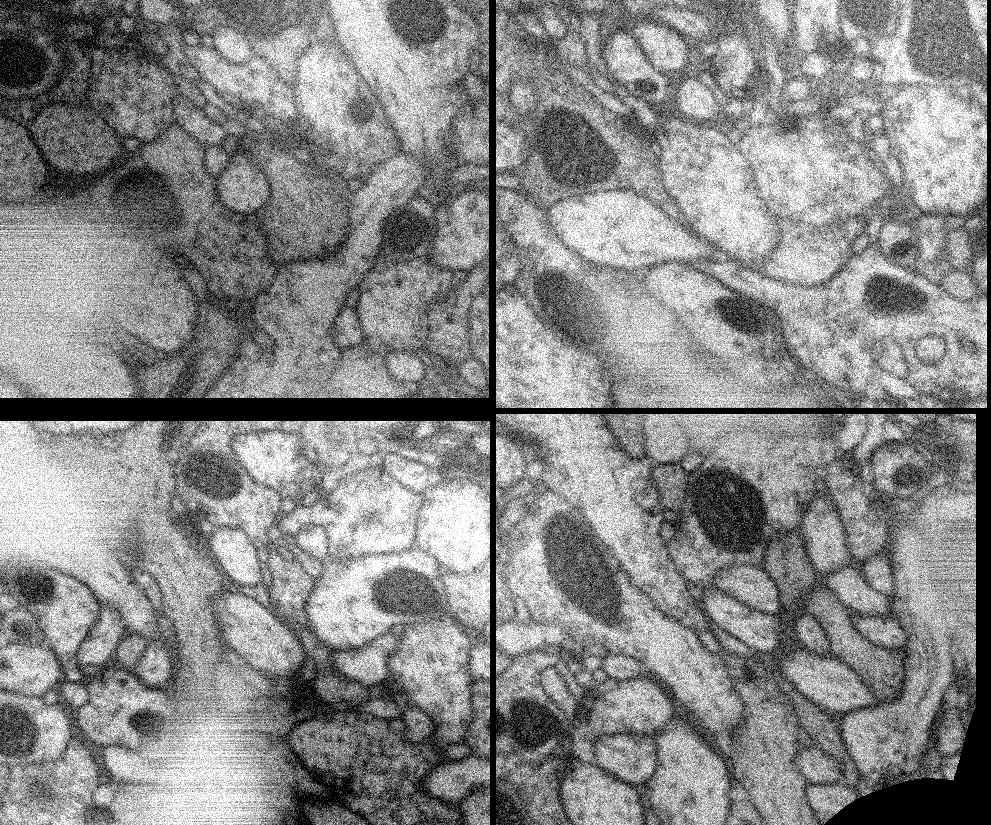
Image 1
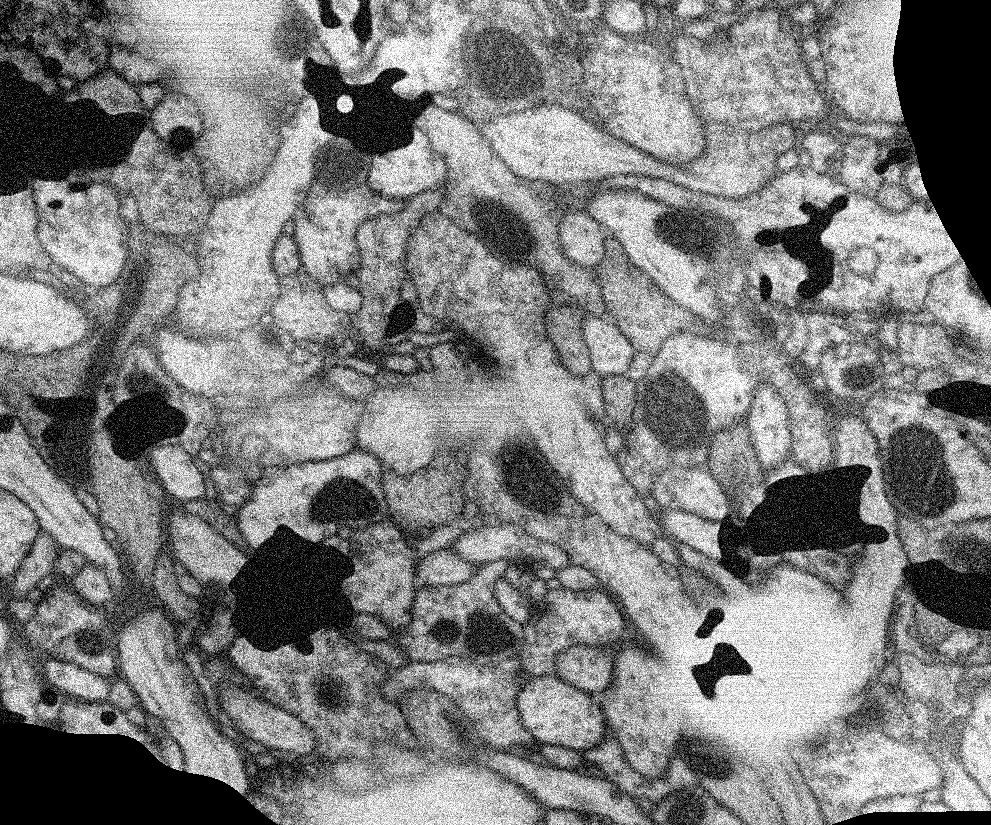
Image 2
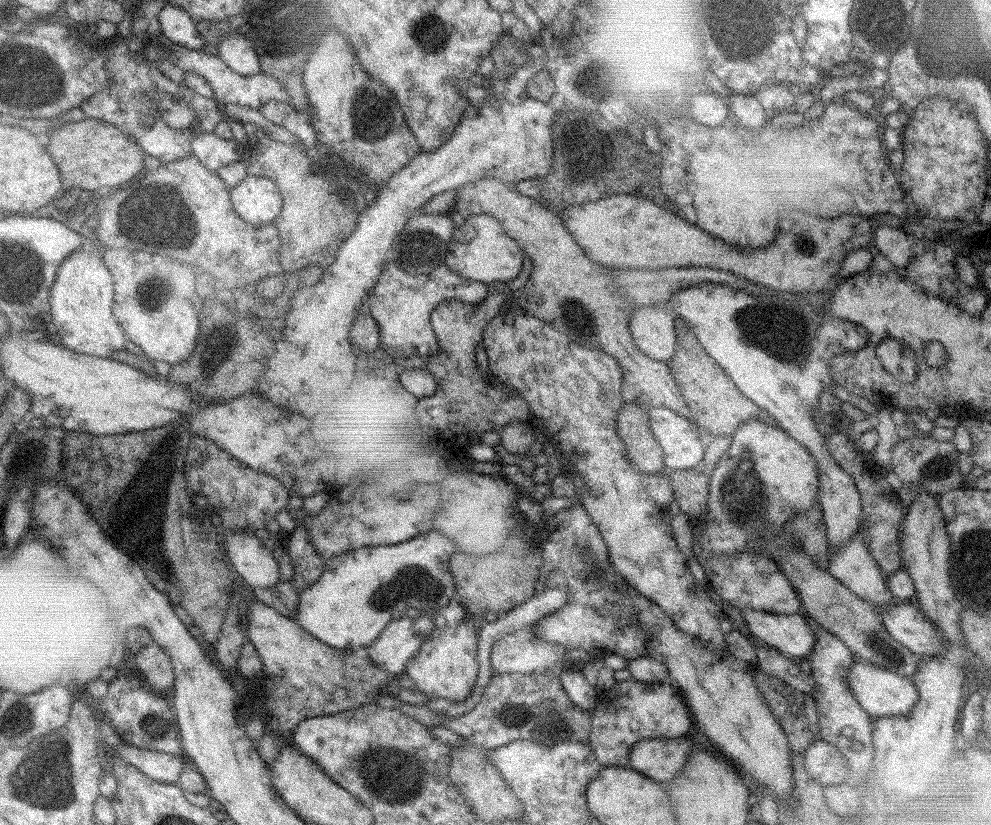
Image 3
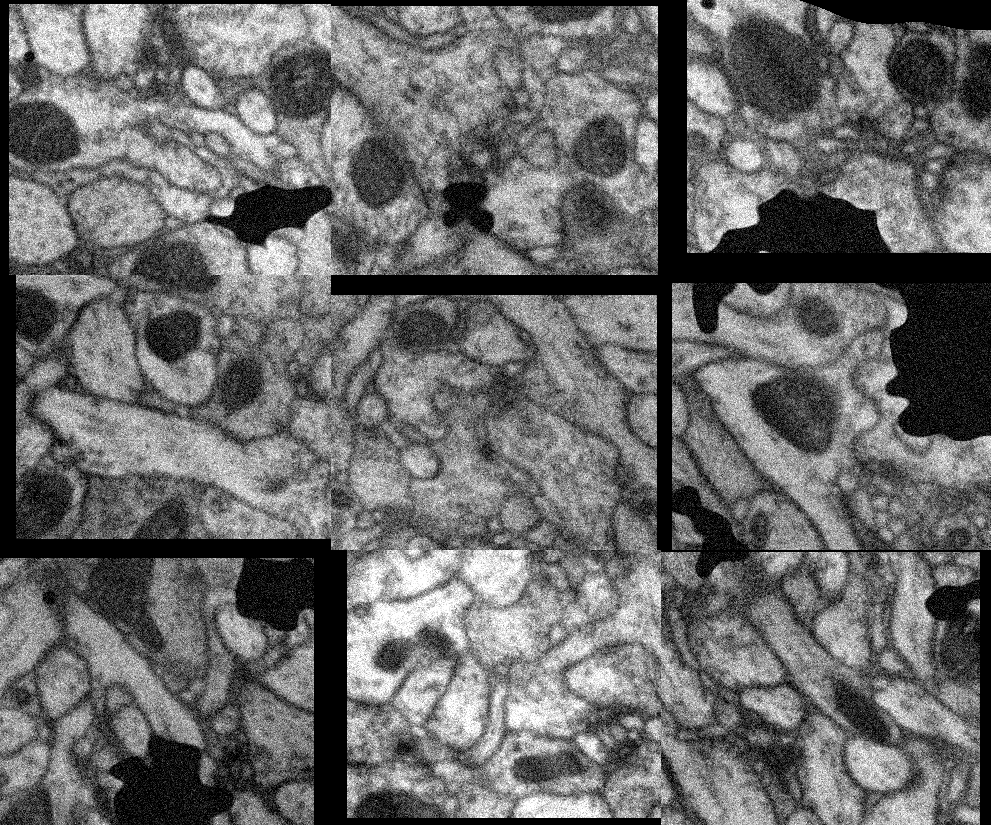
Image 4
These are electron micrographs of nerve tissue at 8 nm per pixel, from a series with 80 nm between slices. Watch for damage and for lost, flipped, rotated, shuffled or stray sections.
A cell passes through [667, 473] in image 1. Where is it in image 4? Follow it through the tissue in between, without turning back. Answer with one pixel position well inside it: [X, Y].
[683, 560]

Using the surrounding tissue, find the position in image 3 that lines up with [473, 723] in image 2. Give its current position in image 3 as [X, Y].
[535, 810]

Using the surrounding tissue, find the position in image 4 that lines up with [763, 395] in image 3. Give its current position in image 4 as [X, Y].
[775, 470]

